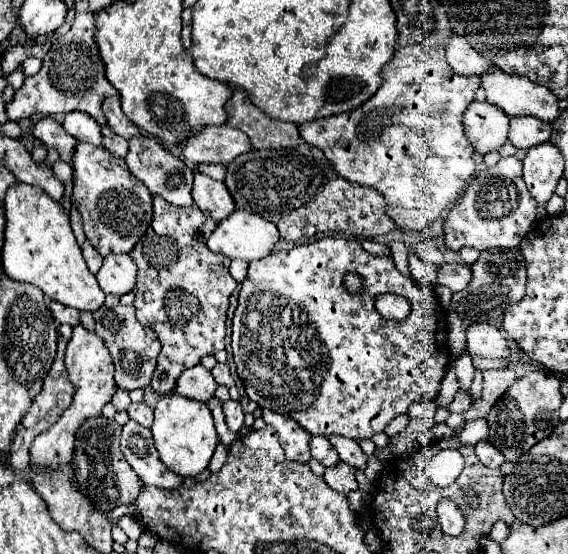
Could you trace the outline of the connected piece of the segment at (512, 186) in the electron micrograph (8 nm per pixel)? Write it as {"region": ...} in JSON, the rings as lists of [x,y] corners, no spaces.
{"region":[[[515,155],[503,157],[495,167],[481,171],[465,189],[463,199],[449,211],[443,233],[445,245],[451,251],[471,247],[477,251],[487,249],[513,249],[519,247],[535,221],[535,201],[531,199],[521,177],[521,159]]]}

